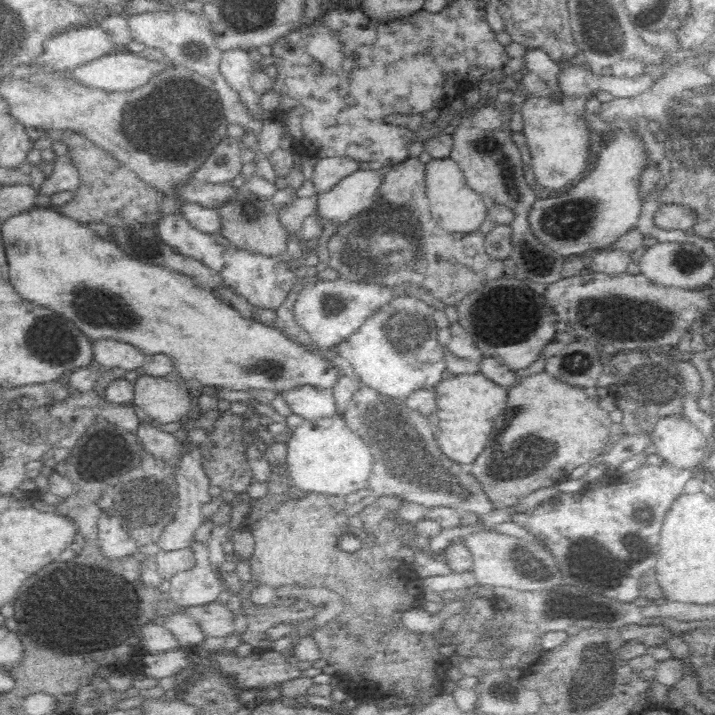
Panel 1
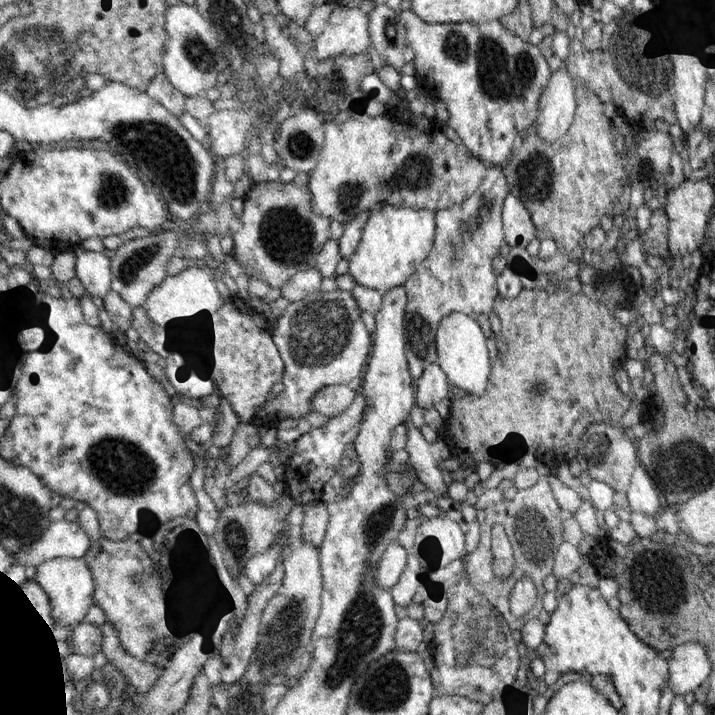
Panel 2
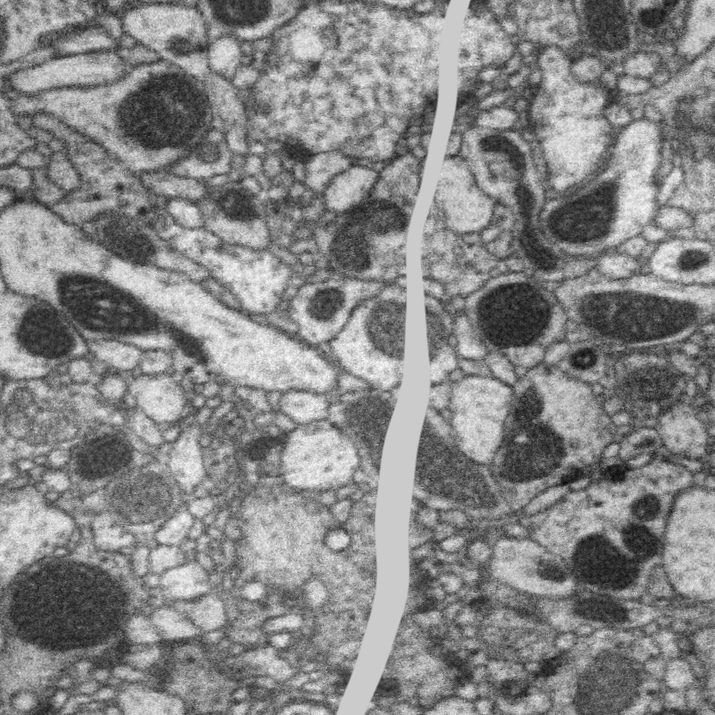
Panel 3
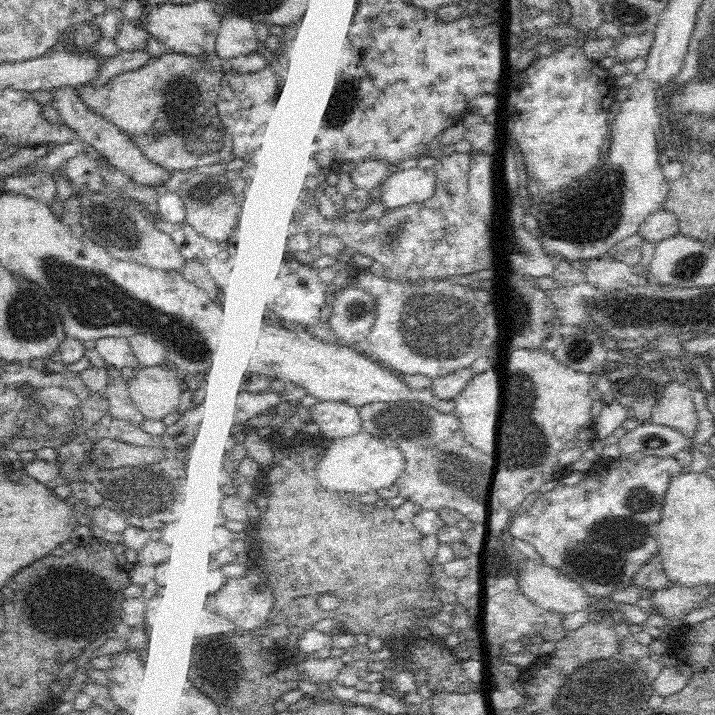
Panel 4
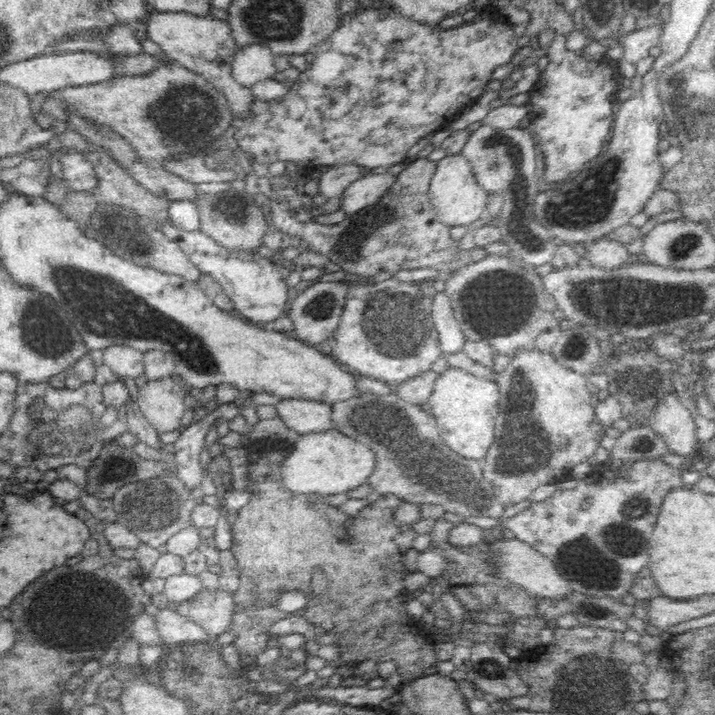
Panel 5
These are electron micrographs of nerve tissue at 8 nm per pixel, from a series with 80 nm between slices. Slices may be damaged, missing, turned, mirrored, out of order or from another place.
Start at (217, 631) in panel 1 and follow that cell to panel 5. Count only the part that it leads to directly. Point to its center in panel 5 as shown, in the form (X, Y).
(215, 609)

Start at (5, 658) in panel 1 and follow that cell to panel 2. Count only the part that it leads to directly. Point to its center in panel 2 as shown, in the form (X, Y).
(690, 666)

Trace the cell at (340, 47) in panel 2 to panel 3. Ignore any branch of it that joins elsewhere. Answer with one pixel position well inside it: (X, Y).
(684, 436)

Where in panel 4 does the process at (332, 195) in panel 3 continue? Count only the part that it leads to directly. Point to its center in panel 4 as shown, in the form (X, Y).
(405, 187)

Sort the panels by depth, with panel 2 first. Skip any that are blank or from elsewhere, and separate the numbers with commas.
2, 4, 5, 3, 1

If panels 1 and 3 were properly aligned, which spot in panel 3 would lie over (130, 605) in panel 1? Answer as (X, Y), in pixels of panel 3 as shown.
(119, 603)

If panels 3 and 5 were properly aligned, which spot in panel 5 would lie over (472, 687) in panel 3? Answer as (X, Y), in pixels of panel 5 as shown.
(451, 667)

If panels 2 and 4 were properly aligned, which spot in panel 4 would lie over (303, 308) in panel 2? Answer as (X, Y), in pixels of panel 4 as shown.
(472, 311)

